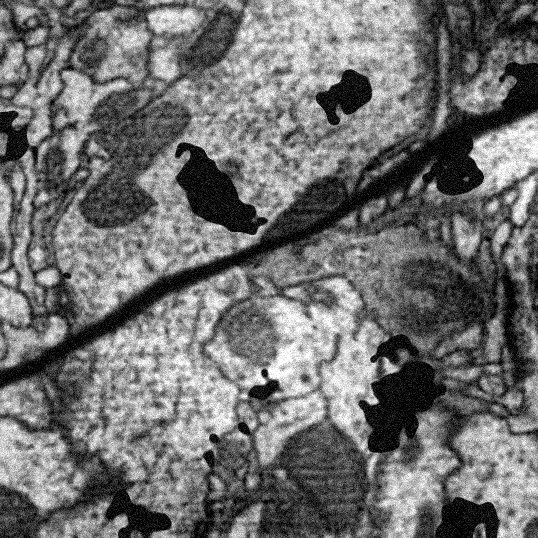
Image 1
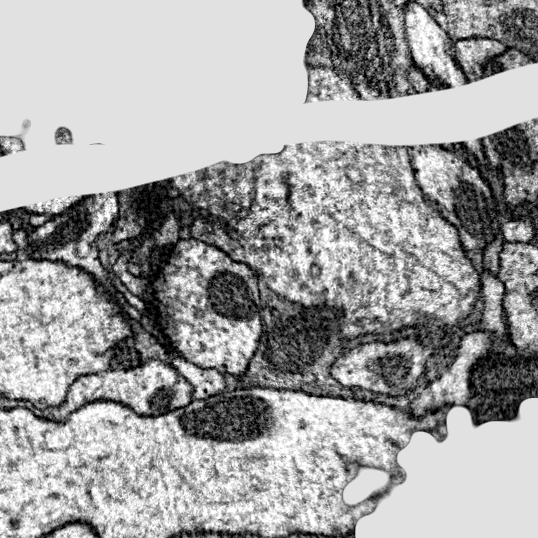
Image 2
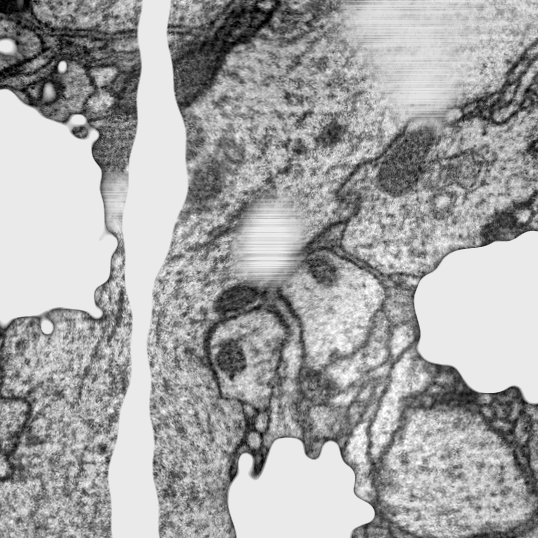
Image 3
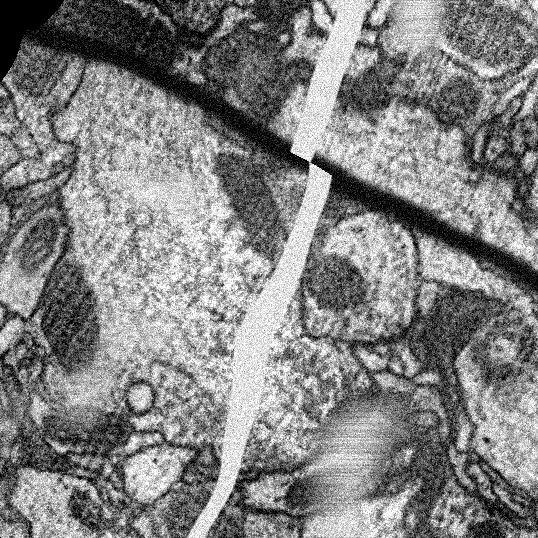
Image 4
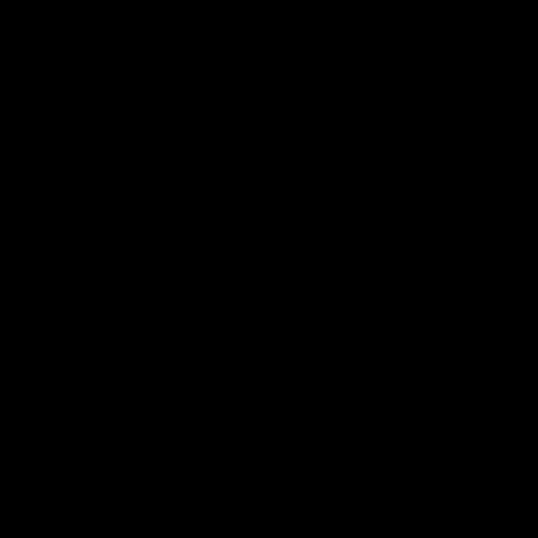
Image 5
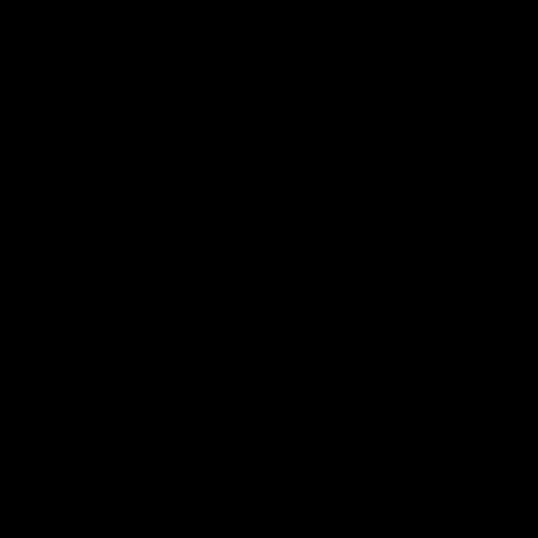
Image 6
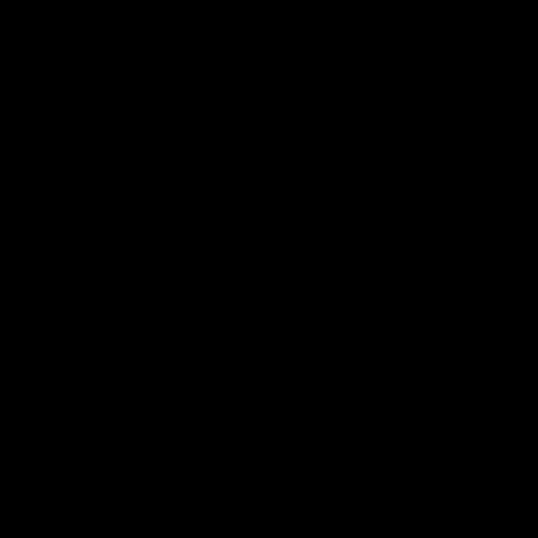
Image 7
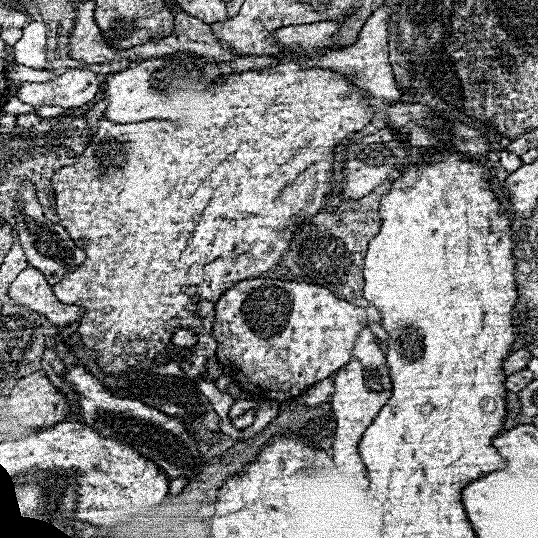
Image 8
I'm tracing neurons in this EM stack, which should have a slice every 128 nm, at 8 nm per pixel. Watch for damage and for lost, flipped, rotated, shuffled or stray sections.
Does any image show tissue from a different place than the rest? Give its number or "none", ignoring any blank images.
none

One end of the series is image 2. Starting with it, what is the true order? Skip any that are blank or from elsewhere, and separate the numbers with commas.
2, 8, 4, 1, 3

